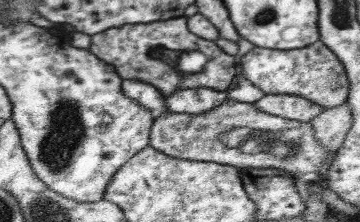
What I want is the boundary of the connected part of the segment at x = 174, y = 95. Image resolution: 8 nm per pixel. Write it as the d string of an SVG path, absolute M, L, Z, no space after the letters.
M206 87L178 89L162 96L163 105L169 112L188 115L200 115L200 113L211 110L226 97L226 89L216 91Z

